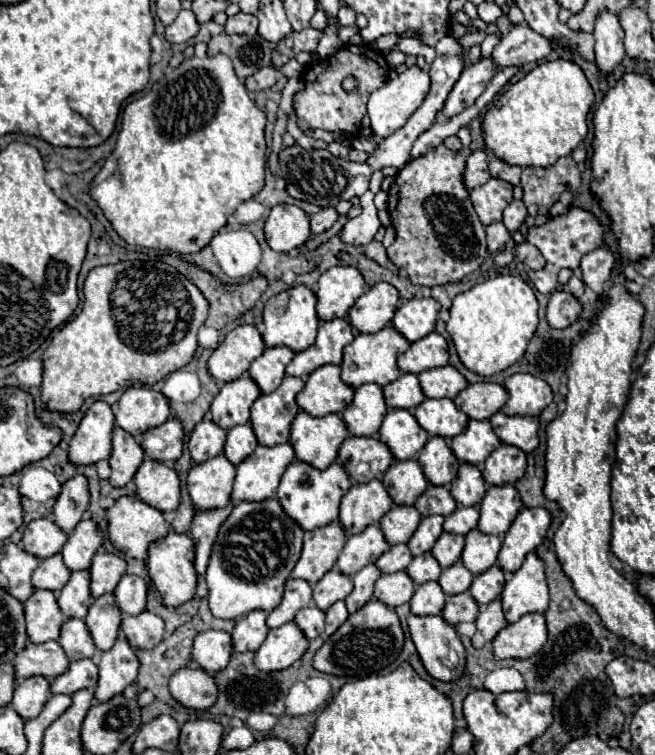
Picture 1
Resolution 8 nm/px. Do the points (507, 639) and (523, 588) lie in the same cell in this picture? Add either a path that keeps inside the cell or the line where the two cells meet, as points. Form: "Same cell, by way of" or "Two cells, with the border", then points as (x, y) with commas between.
Two cells, with the border (509, 623), (517, 622), (518, 620), (520, 620), (520, 618), (522, 618), (522, 616), (525, 616), (526, 614), (531, 614), (532, 612), (544, 613)

